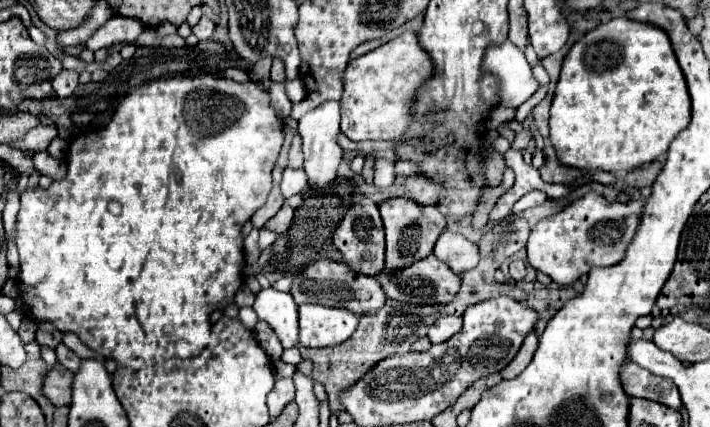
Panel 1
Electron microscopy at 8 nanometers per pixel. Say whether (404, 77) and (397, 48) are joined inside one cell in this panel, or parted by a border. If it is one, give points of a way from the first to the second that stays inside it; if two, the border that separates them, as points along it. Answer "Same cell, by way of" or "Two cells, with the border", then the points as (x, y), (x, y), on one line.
Same cell, by way of (396, 64)

